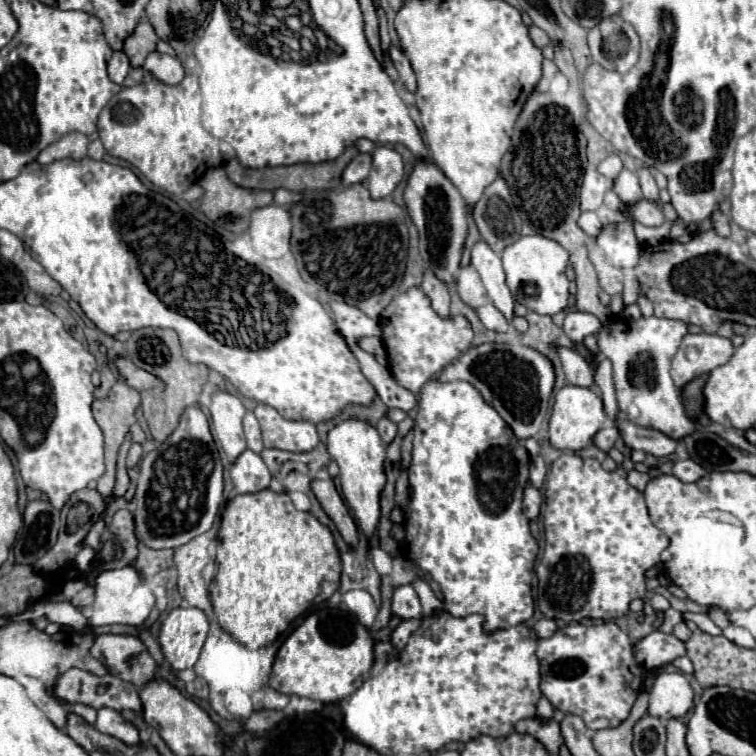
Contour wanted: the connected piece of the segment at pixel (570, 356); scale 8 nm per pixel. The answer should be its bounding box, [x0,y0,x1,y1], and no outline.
[555,347,593,387]

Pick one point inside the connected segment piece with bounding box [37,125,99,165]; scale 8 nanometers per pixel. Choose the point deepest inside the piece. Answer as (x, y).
(73, 146)

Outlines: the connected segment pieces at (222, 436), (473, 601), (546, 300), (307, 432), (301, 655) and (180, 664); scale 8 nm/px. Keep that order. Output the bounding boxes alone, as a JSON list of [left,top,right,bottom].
[[209,389,247,461],[409,379,539,631],[503,235,569,315],[253,403,319,451],[269,609,373,703],[159,607,209,671]]

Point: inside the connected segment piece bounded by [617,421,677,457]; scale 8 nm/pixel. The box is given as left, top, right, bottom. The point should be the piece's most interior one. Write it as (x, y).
(635, 437)

